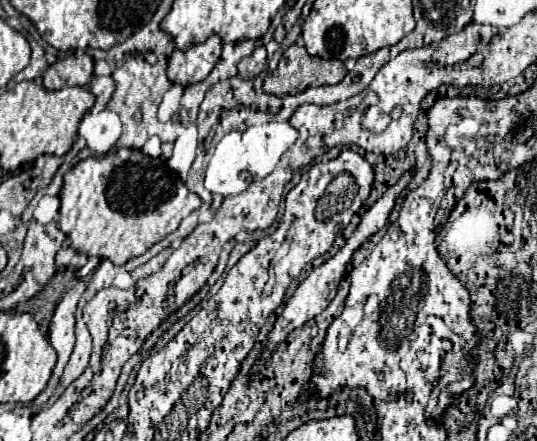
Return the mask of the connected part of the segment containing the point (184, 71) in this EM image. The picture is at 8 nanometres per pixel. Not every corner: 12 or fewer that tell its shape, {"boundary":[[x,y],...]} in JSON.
{"boundary":[[211,36],[185,52],[175,50],[167,64],[173,84],[205,80],[219,62],[221,40]]}

